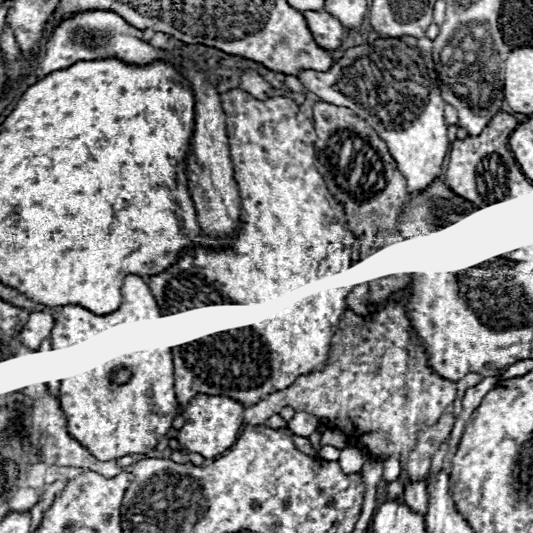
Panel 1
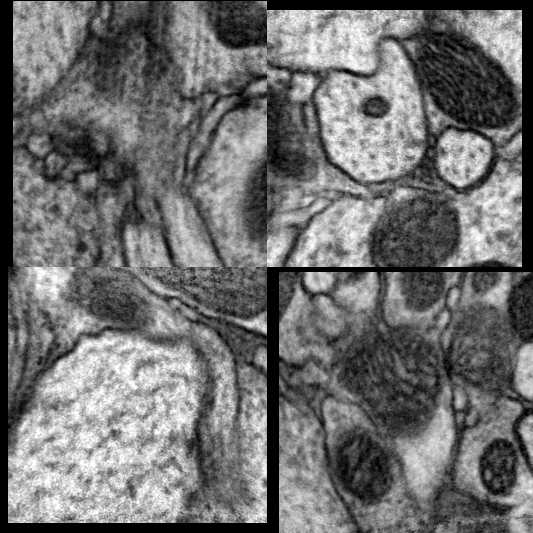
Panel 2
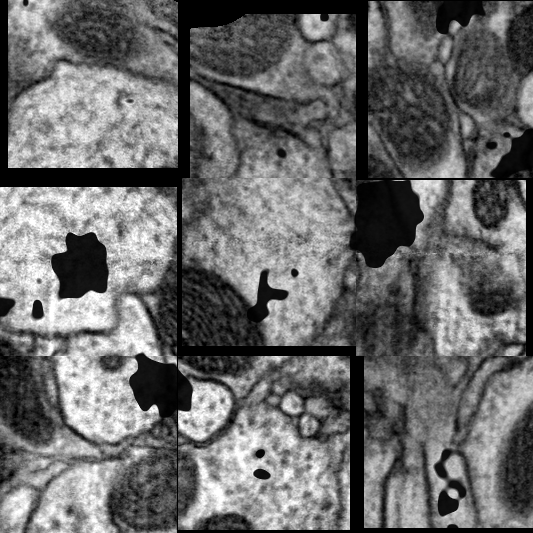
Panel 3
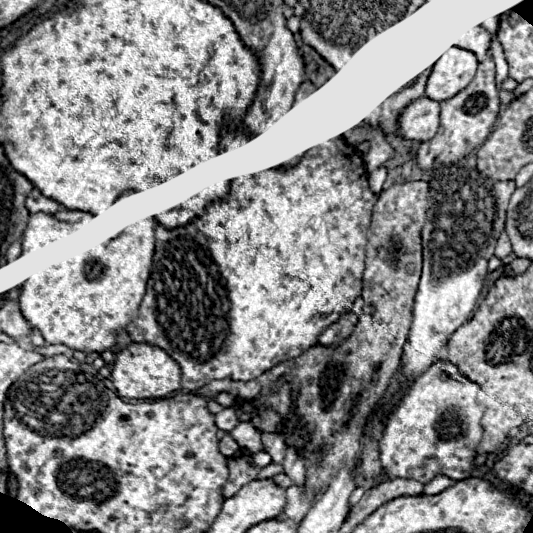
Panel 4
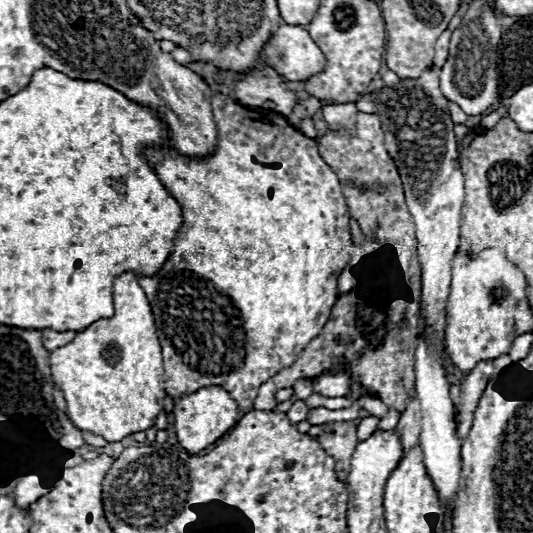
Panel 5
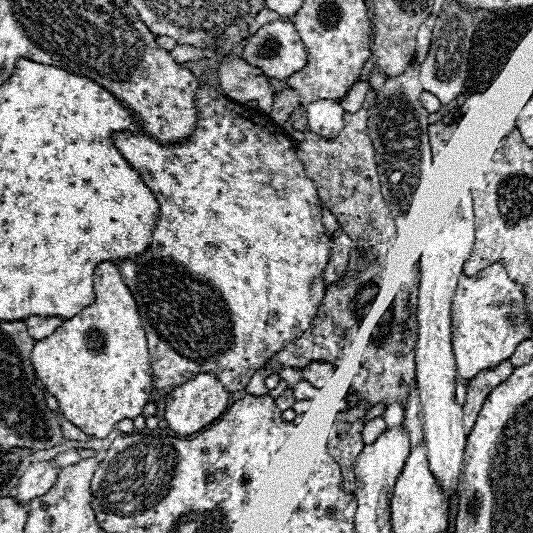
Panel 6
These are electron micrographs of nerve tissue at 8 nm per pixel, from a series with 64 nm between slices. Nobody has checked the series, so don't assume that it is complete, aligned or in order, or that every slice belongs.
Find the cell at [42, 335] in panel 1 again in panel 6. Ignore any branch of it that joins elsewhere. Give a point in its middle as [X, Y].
[39, 327]

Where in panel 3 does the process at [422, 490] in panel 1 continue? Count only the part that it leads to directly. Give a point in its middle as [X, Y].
[413, 456]

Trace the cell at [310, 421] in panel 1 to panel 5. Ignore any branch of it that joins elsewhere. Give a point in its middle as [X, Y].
[298, 413]

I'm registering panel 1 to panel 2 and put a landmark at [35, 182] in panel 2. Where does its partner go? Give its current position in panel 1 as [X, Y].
[299, 459]

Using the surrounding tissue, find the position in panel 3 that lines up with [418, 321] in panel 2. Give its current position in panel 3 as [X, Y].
[424, 51]

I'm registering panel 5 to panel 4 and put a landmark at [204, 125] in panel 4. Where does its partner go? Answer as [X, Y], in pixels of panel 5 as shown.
[148, 181]

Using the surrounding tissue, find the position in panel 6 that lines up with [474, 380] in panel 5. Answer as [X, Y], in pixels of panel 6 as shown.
[476, 385]

